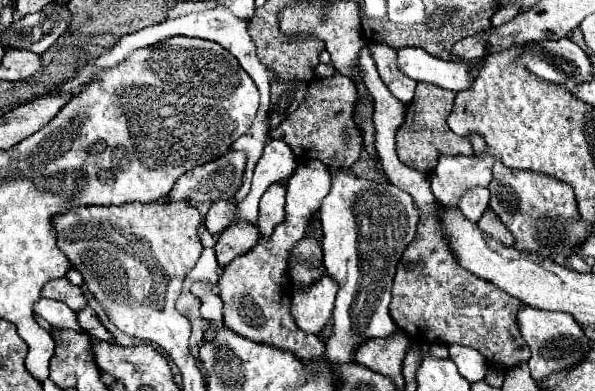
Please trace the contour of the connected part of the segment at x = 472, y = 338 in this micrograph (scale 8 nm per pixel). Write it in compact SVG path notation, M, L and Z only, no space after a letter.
M368 48L360 52L360 68L364 74L364 84L374 98L376 150L380 154L382 168L388 180L400 190L408 192L420 208L416 238L406 246L394 276L390 304L390 314L394 322L412 342L470 346L480 350L492 366L496 364L502 368L510 368L522 360L528 360L530 348L526 346L526 342L522 342L522 334L516 322L516 314L524 304L506 294L502 288L494 286L492 282L484 282L484 278L478 278L476 274L470 274L468 270L458 266L458 260L454 260L454 252L450 250L450 244L444 236L440 214L442 206L430 190L430 178L402 164L396 154L396 130L404 122L406 106L398 102L380 80Z

